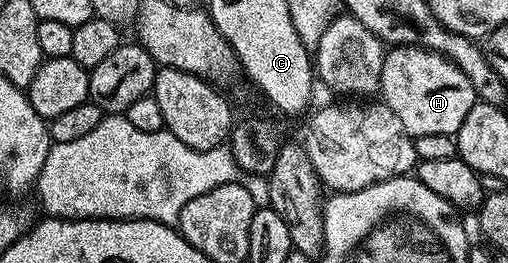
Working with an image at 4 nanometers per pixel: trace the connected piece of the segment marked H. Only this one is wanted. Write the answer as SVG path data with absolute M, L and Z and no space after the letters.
M397 45L384 52L379 93L412 138L458 133L465 115L477 104L473 83L452 61L416 45Z

